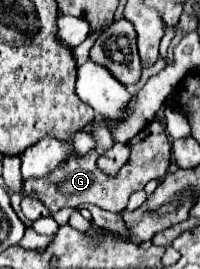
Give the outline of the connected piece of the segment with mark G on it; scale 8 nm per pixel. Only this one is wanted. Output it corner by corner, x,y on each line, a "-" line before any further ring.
94,120
84,127
86,132
91,132
95,138
95,148
89,154
71,154
71,158
67,158
67,162
63,162
63,166
59,166
59,170
53,170
51,174
47,174
47,178
27,178
23,180
23,194
25,196
33,196
37,198
41,204
45,204
51,214
55,214
61,208
75,208
79,204
95,204
101,210
109,210
109,212
121,212
127,202
129,196
137,190
143,190
143,186
153,180
153,178
163,178
167,174
169,162
171,162
171,144
169,138
165,134
165,128
161,122
153,120
149,122
133,140
131,140
131,158
129,162
119,170
119,174
115,178
107,178
99,168
97,168
97,160
105,150
109,150
113,145
113,138
107,126

